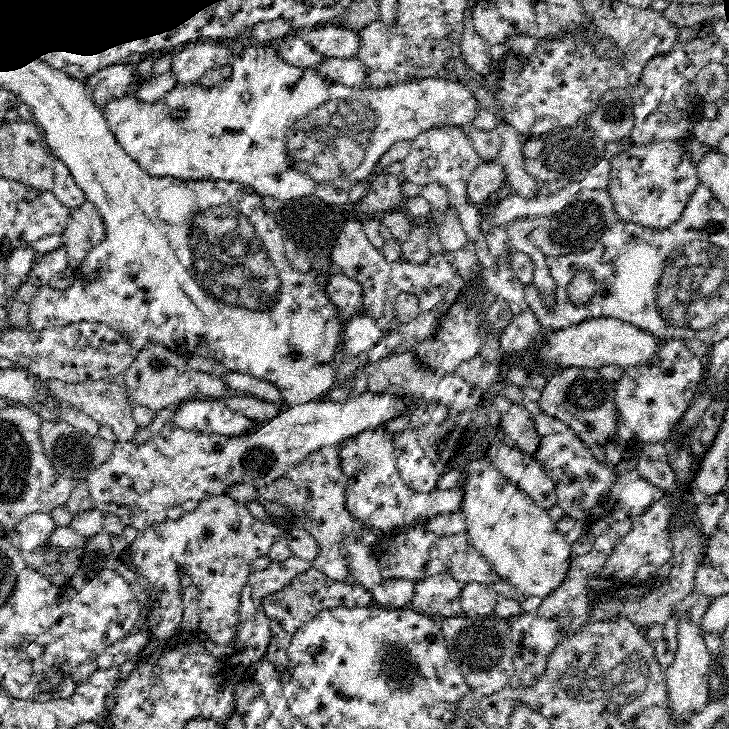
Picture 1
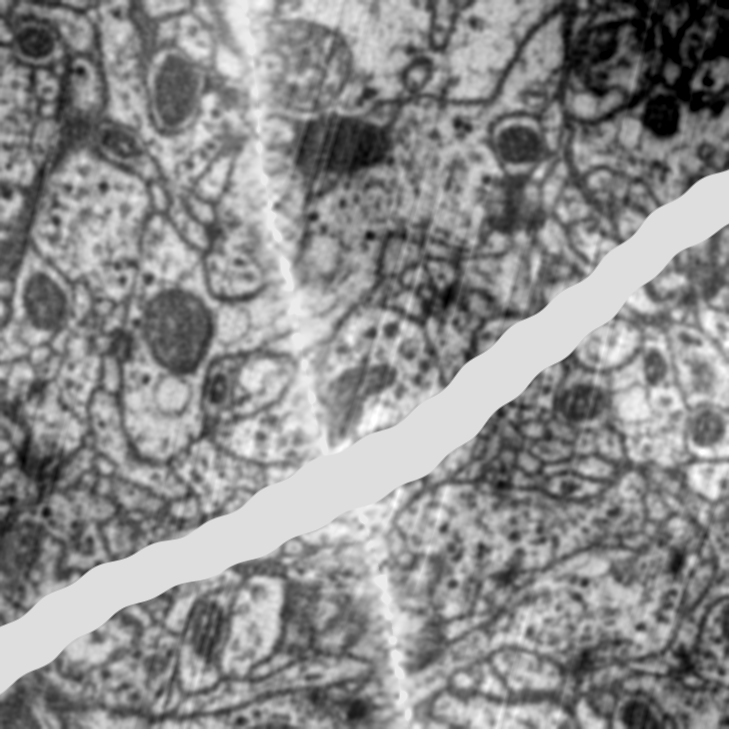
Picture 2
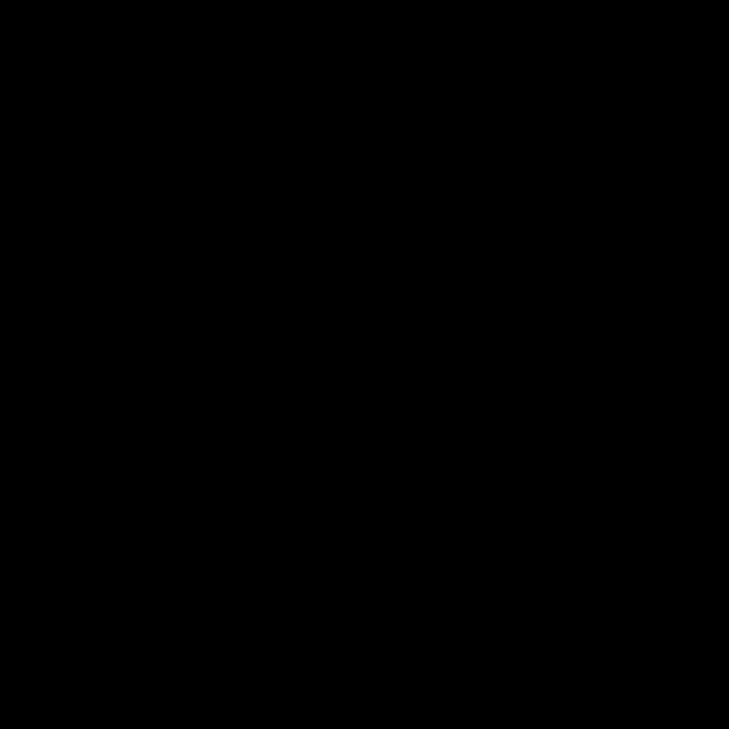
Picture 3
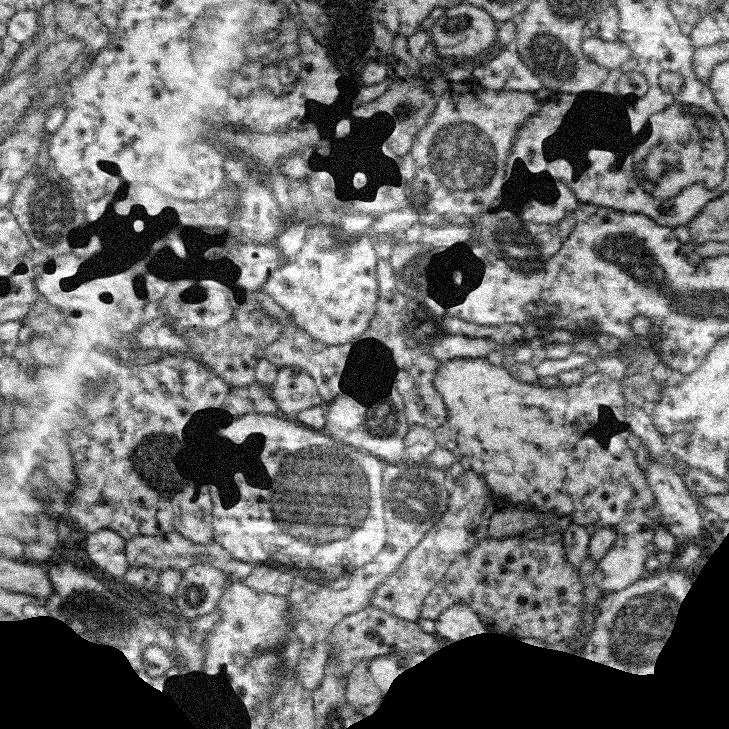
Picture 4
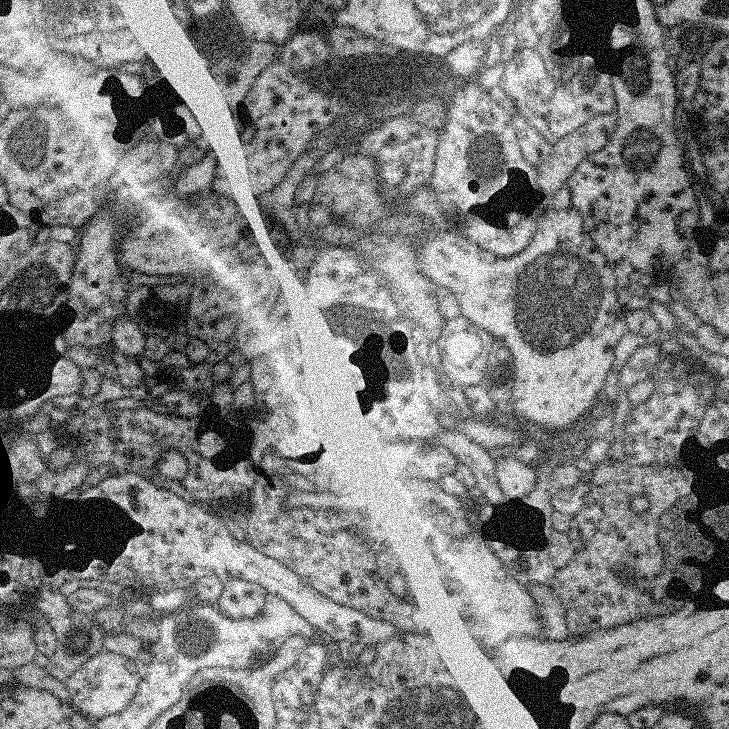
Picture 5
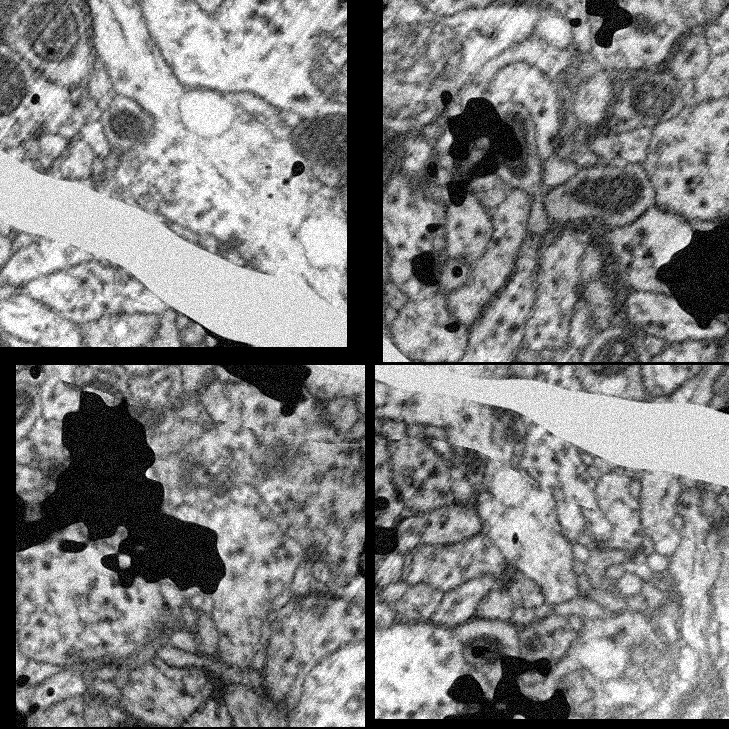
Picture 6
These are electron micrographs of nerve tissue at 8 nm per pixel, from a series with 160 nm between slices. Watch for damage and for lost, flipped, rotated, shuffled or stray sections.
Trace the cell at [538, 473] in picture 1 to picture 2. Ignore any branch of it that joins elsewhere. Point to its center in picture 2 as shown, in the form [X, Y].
[104, 416]

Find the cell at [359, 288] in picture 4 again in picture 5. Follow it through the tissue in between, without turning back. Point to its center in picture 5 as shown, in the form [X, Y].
[465, 352]

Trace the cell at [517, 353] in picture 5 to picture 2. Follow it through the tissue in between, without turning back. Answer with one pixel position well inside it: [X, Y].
[437, 181]

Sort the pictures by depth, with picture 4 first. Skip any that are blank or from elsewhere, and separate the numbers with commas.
4, 1, 6, 2, 5

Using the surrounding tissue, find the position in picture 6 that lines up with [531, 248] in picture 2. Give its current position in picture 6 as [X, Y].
[95, 276]

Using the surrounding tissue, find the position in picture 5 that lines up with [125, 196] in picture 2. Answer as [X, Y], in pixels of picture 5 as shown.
[610, 175]

